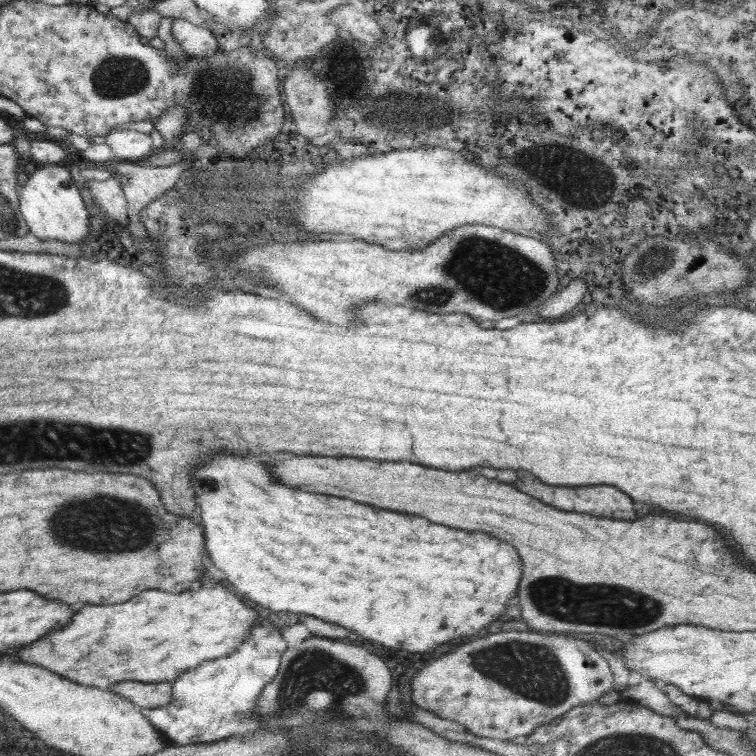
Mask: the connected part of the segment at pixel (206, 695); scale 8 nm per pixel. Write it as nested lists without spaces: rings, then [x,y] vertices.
[[[269,619],[256,623],[241,644],[238,651],[224,658],[205,660],[195,668],[185,670],[177,676],[172,685],[172,702],[167,706],[144,709],[141,713],[150,721],[153,727],[166,739],[167,745],[184,746],[191,744],[215,743],[232,736],[253,734],[261,728],[263,718],[257,714],[255,700],[261,695],[263,688],[277,675],[281,665],[281,658],[286,652],[286,641],[282,638],[282,631],[272,624]]]

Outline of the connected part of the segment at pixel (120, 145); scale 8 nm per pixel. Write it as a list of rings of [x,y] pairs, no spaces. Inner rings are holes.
[[[131,129],[108,132],[106,144],[114,151],[115,156],[126,162],[141,163],[156,151],[150,135]]]

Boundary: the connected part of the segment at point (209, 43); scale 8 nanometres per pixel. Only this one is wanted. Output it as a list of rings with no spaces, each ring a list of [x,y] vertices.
[[[183,18],[174,19],[172,34],[189,56],[208,56],[218,47],[209,28],[190,24]]]

